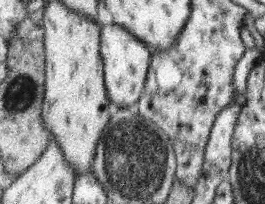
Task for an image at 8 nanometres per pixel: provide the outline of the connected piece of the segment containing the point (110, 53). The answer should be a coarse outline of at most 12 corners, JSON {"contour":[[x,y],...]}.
{"contour":[[118,25],[101,30],[113,107],[136,105],[151,54]]}

